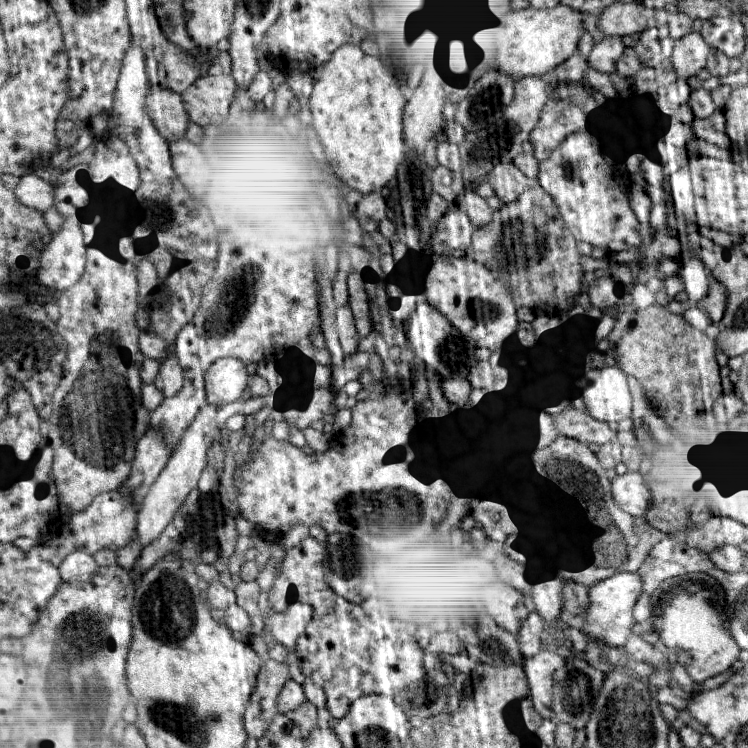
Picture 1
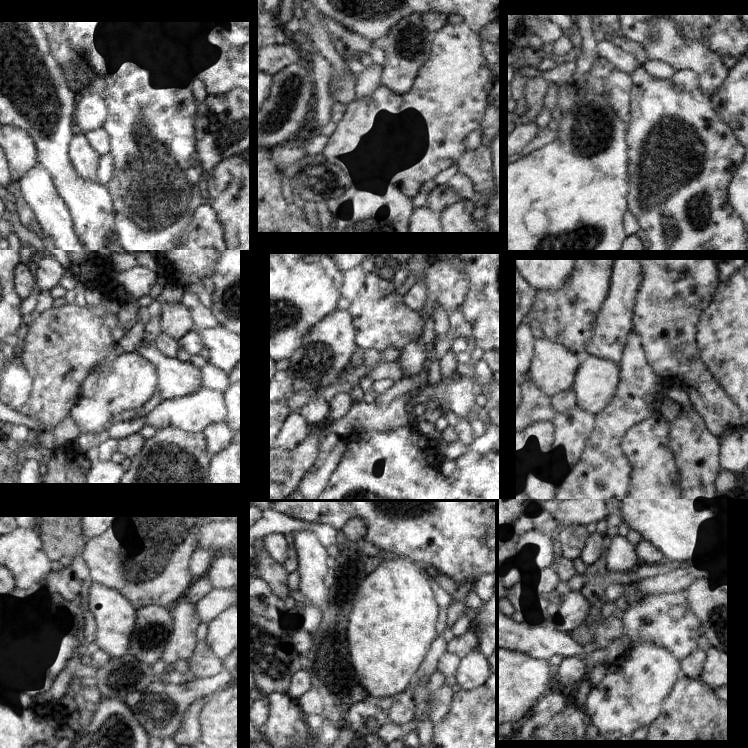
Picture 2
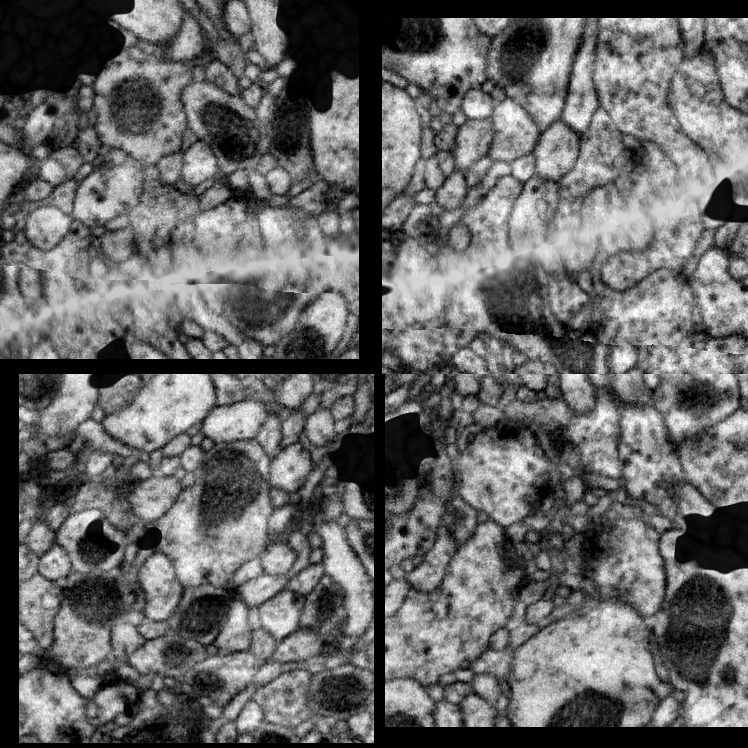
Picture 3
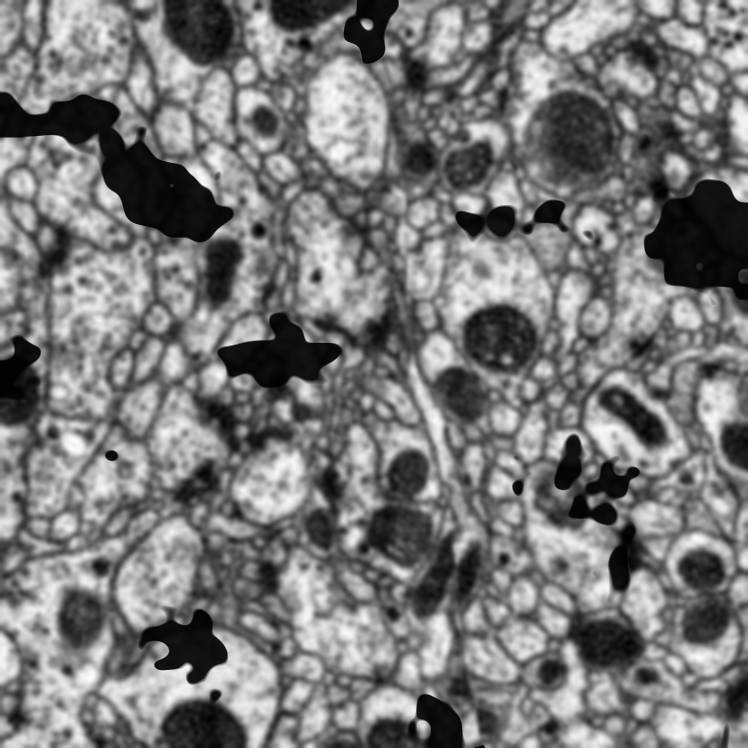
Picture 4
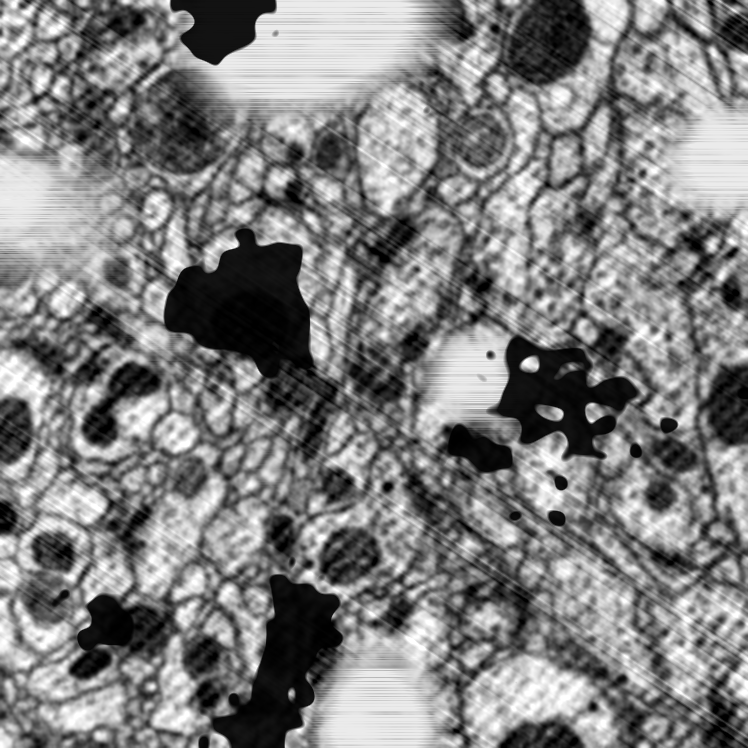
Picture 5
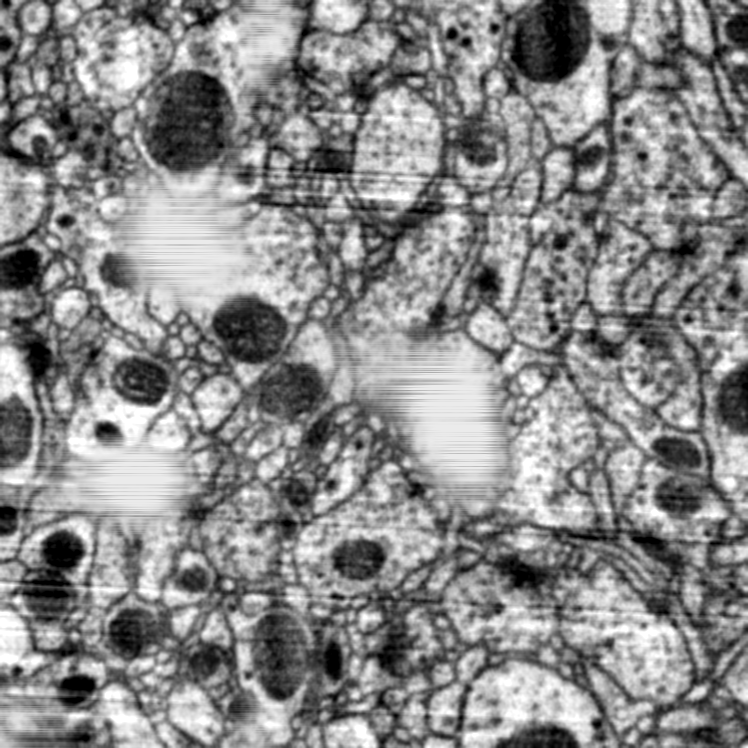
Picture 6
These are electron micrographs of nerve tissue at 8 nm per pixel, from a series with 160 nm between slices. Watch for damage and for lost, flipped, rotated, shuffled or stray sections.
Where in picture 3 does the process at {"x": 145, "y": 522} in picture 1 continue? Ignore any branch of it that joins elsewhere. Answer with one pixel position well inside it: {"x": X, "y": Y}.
{"x": 579, "y": 392}

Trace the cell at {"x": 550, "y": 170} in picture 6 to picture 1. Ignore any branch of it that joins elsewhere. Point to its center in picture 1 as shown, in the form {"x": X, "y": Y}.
{"x": 163, "y": 107}

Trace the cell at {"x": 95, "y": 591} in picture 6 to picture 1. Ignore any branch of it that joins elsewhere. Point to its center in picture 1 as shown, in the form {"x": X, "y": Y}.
{"x": 608, "y": 615}

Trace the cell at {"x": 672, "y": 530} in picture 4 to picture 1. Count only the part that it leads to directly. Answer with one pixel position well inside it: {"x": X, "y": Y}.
{"x": 629, "y": 492}

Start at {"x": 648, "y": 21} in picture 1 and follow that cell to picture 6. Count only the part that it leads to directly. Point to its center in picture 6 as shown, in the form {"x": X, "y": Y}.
{"x": 36, "y": 19}

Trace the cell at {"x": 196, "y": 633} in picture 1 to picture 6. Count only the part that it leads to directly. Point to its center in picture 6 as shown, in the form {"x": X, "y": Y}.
{"x": 525, "y": 730}

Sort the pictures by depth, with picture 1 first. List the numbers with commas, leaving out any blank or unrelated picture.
1, 2, 3, 4, 5, 6

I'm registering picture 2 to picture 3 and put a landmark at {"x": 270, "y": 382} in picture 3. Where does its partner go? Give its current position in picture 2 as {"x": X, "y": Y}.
{"x": 214, "y": 372}

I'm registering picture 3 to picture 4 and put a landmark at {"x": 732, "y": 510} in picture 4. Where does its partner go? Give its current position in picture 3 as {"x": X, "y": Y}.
{"x": 64, "y": 487}

